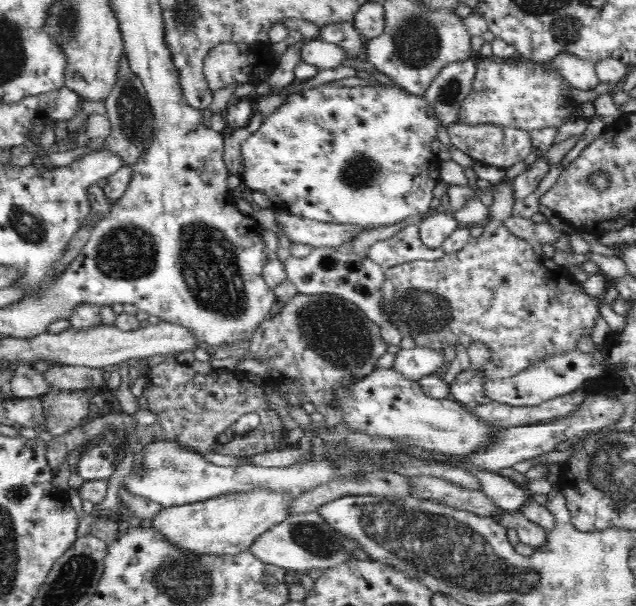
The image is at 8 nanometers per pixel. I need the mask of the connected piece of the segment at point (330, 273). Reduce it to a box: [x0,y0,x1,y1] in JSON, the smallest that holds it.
[285,247,387,326]

